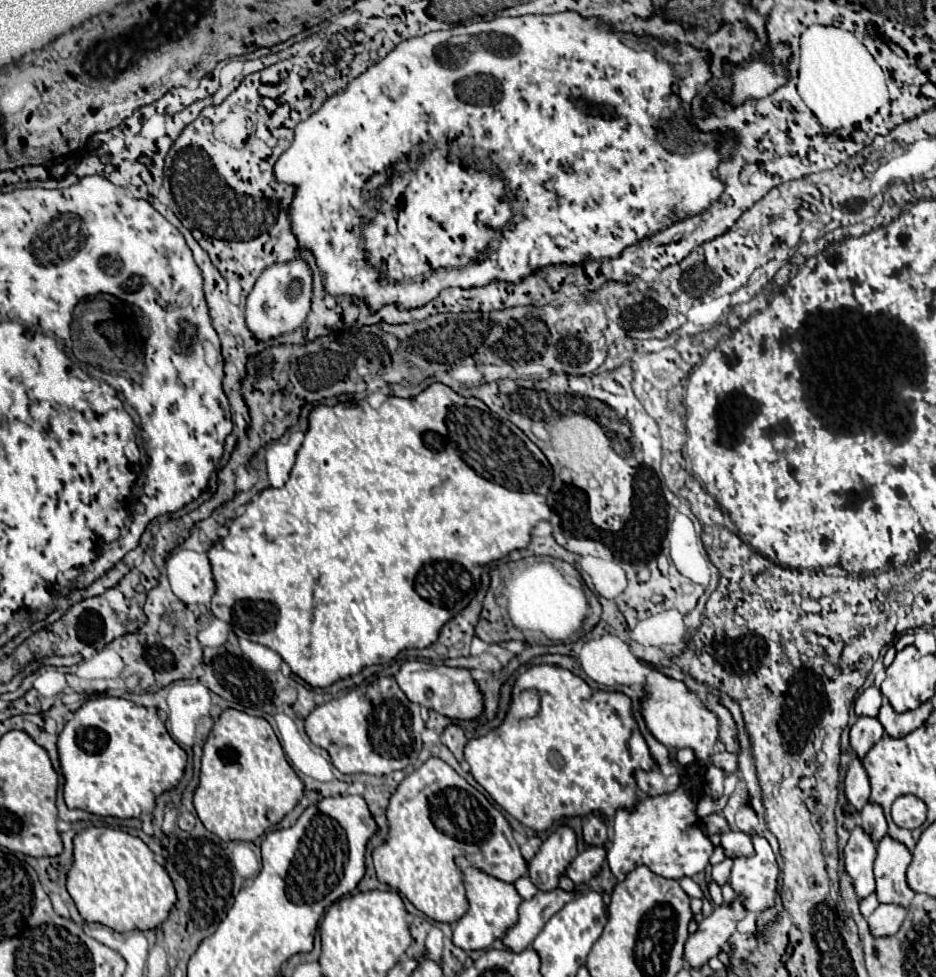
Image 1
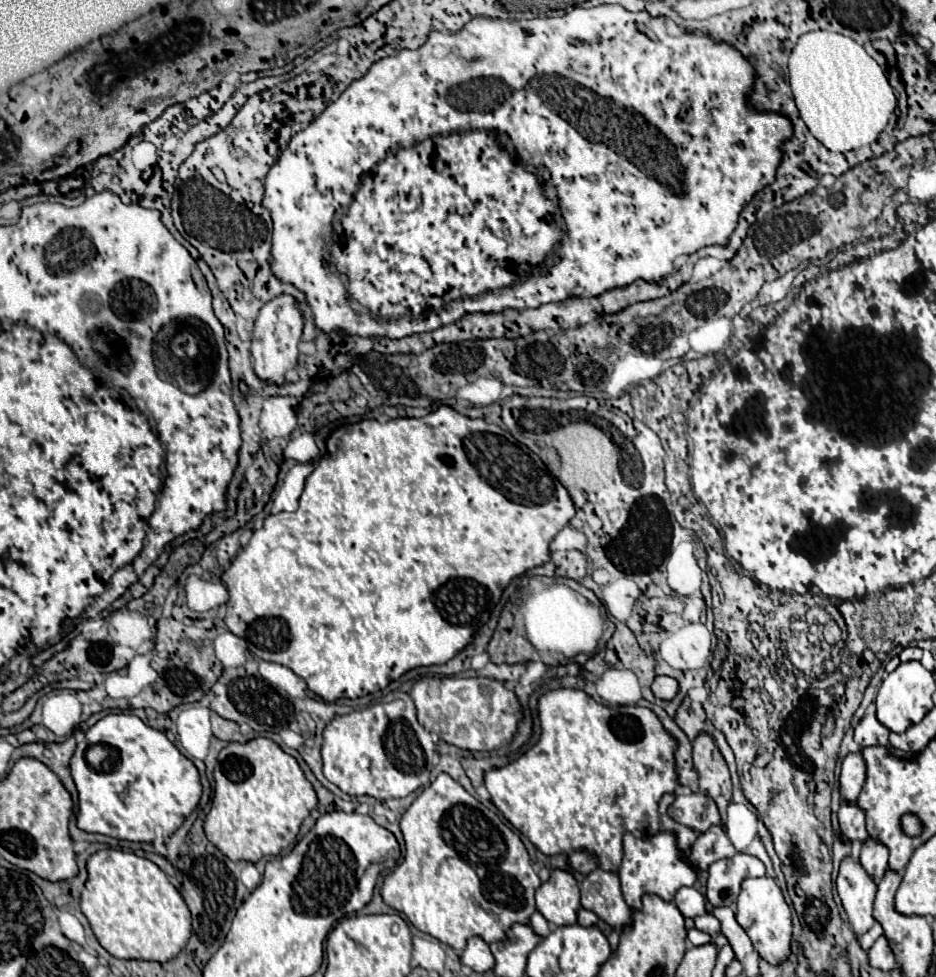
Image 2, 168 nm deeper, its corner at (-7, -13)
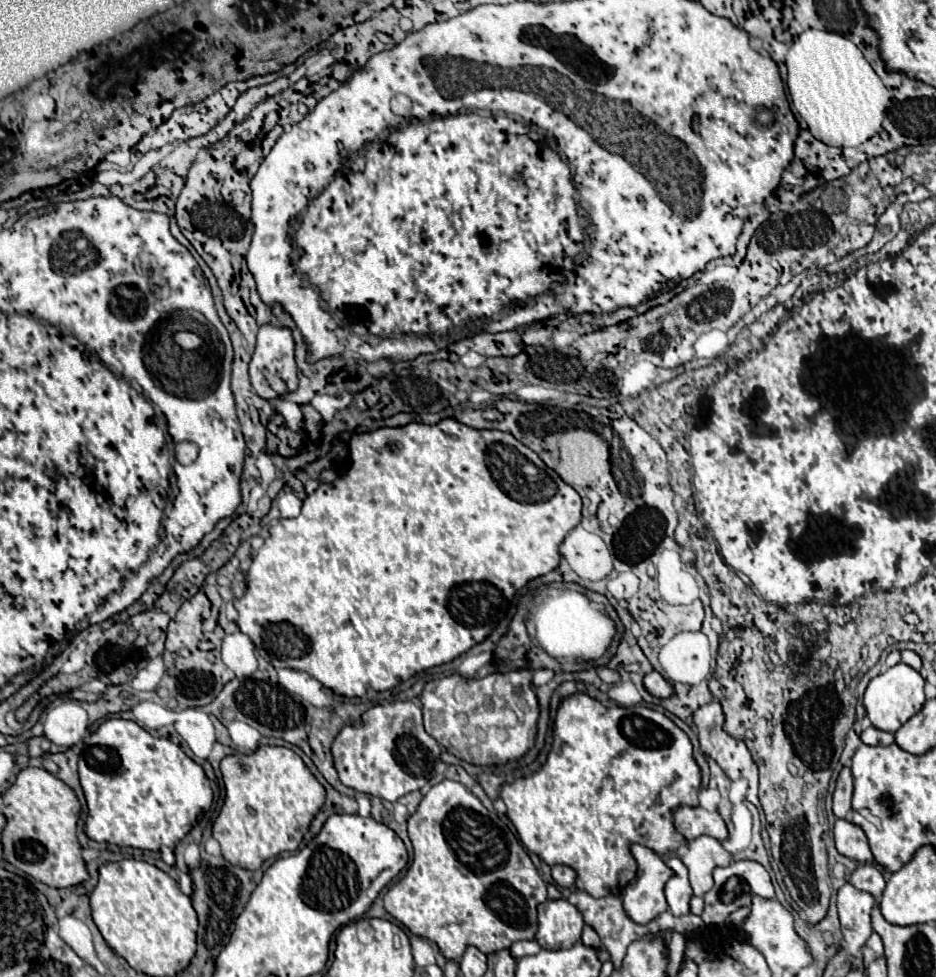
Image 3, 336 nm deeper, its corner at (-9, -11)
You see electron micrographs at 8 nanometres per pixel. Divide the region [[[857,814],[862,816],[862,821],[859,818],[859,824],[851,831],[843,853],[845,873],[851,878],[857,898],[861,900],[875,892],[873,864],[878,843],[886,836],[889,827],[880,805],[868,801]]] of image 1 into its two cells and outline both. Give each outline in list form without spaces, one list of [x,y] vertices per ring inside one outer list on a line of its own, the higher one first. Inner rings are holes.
[[[868,801],[863,806],[863,810],[857,814],[858,816],[862,816],[862,821],[859,818],[861,829],[865,833],[869,833],[869,837],[872,837],[873,841],[880,843],[880,839],[886,836],[889,829],[884,810],[881,809],[880,805],[875,805]]]
[[[859,823],[851,831],[843,851],[845,873],[851,878],[857,898],[860,900],[875,892],[876,881],[873,864],[877,856],[877,846],[878,843],[869,837],[869,833],[865,833],[861,829]]]

